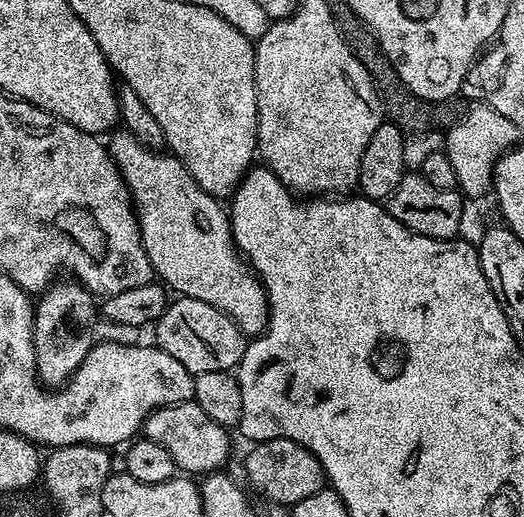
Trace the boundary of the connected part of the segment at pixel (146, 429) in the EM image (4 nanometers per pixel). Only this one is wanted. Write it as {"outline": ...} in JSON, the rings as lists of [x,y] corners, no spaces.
{"outline":[[[193,402],[175,404],[172,408],[158,408],[143,423],[142,435],[148,440],[157,442],[173,454],[176,469],[183,474],[210,474],[224,467],[227,455],[231,452],[231,436],[224,425],[213,422],[201,406]]]}

